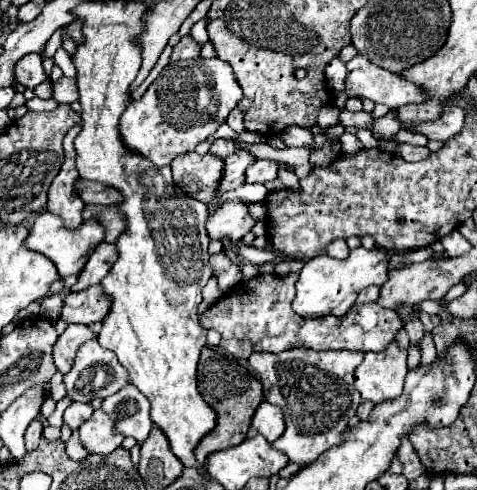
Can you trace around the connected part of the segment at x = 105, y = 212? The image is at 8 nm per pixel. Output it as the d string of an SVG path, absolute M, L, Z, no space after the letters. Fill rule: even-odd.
M85 206L83 218L97 218L107 228L107 240L113 244L119 240L119 234L127 230L127 220L119 214L117 206Z

